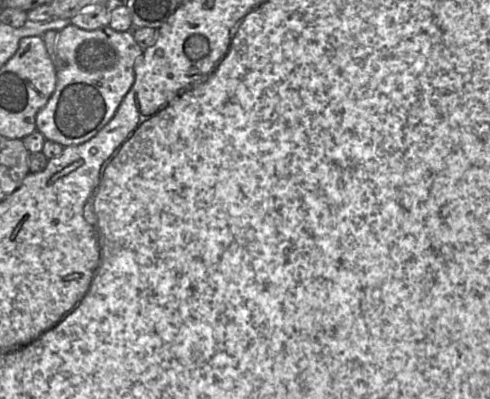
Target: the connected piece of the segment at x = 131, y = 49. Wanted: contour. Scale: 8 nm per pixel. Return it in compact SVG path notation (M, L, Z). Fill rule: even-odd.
M71 23L58 31L57 84L46 105L36 114L36 130L45 139L57 142L63 147L78 145L91 139L111 120L131 89L135 80L134 68L142 52L132 31L116 31L109 26L86 30Z

